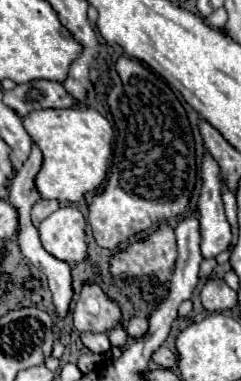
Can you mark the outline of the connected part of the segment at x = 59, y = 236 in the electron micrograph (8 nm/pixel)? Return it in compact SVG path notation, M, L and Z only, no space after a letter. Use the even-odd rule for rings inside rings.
M60 206L40 222L38 232L46 252L68 264L86 258L86 220L74 206Z

